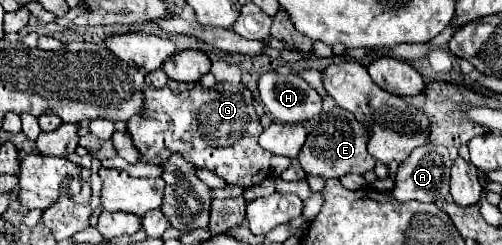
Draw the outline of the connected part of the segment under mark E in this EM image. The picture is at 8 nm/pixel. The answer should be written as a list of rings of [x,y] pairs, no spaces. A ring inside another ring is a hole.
[[[334,106],[330,112],[318,114],[308,124],[308,138],[302,146],[298,160],[306,174],[320,174],[324,178],[340,178],[344,174],[364,174],[368,170],[374,170],[376,160],[366,150],[368,144],[368,132],[346,112],[344,108]]]

